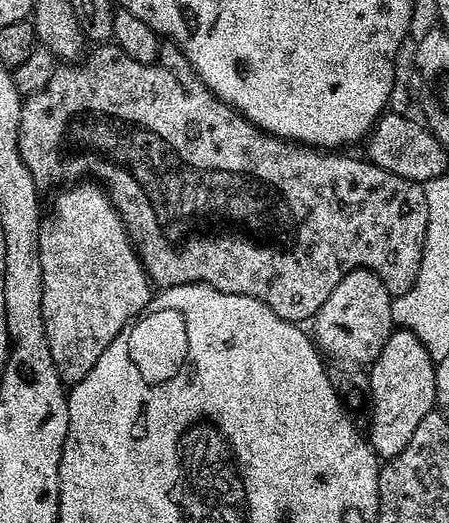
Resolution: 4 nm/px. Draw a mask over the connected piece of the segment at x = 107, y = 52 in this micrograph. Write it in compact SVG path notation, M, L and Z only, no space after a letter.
M117 46L95 48L98 49L90 53L87 51L84 58L77 62L66 62L55 67L52 78L46 85L39 92L33 92L23 99L18 149L39 186L58 184L61 180L78 182L83 178L93 178L101 182L110 201L114 203L115 210L122 215L122 221L130 233L130 242L146 269L146 275L157 287L159 284L159 289L175 288L181 284L207 284L221 292L263 300L281 320L295 322L313 321L320 306L328 302L328 294L332 294L332 290L340 286L340 278L357 268L368 268L377 274L394 296L403 296L405 292L412 290L420 274L420 262L428 230L428 198L424 198L424 190L419 181L400 178L400 174L392 174L370 163L366 158L357 160L354 156L342 156L346 154L338 150L319 150L263 132L233 106L219 100L215 92L209 92L206 83L195 74L194 67L186 61L186 57L177 47L170 46L167 52L165 49L153 64L128 58Z

